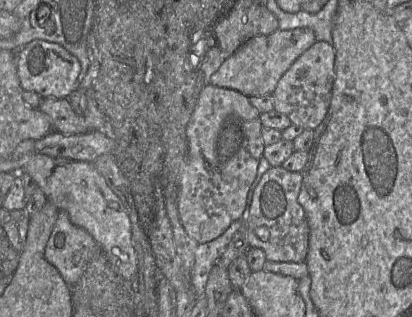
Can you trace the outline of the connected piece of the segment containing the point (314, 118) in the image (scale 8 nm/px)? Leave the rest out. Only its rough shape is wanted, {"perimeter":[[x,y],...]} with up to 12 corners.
{"perimeter":[[316,41],[284,73],[274,110],[315,130],[330,107],[335,49]]}

